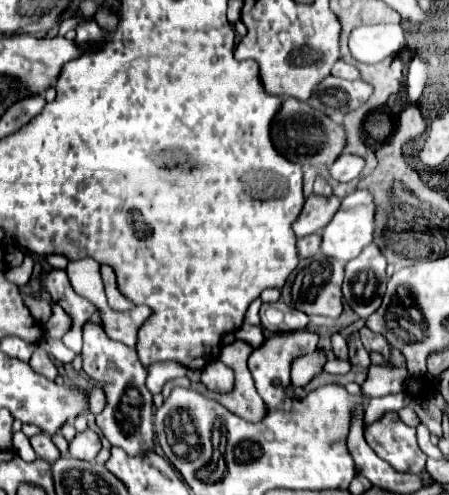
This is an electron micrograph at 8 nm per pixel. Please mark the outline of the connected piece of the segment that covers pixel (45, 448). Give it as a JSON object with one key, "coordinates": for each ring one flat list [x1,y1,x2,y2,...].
{"coordinates":[[41,432,41,434,31,436,29,440,31,440,31,446,33,446,33,450,37,452,39,458,47,460,49,464,53,464,53,462,59,458,59,450,57,450,55,444,51,442,51,436,47,436,47,434]]}

